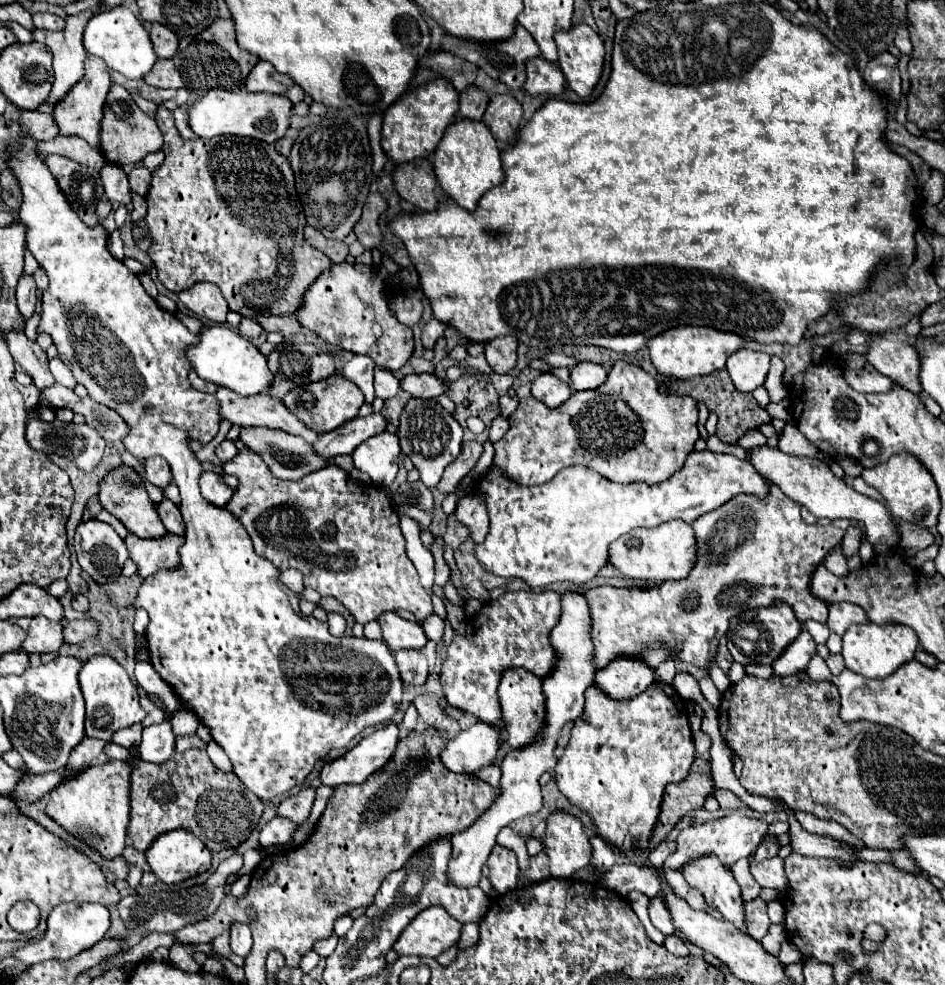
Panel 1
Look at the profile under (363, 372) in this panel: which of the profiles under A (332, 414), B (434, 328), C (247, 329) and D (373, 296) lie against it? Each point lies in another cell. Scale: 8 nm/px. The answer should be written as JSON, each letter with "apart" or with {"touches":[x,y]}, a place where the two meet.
{"A":{"touches":[354,384]},"B":"apart","C":"apart","D":{"touches":[367,357]}}

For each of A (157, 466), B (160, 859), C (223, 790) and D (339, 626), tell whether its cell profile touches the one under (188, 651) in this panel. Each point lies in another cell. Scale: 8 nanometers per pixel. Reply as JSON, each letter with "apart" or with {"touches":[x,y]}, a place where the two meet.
{"A":{"touches":[166,462]},"B":"apart","C":{"touches":[247,788]},"D":{"touches":[334,634]}}

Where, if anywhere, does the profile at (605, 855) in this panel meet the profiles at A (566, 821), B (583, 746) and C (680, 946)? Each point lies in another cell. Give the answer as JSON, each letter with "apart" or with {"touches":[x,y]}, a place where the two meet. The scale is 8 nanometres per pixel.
{"A":{"touches":[591,848]},"B":{"touches":[607,842]},"C":"apart"}

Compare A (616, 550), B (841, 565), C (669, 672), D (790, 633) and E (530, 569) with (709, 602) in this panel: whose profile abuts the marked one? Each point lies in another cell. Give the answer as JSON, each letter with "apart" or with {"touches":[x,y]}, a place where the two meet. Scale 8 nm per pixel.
{"A":{"touches":[691,564]},"B":{"touches":[828,553]},"C":{"touches":[665,658]},"D":{"touches":[794,616]},"E":{"touches":[733,498]}}

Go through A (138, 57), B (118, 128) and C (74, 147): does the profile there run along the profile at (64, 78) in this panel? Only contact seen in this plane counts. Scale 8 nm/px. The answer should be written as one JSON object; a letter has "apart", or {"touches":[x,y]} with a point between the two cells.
{"A":{"touches":[84,31]},"B":"apart","C":"apart"}

